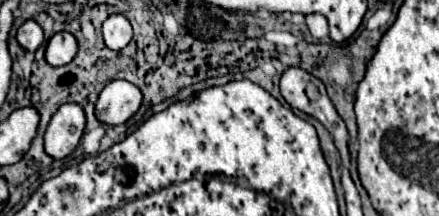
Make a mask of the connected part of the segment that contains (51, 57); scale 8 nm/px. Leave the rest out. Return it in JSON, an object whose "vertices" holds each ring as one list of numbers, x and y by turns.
{"vertices":[[58,32,48,40,46,46,46,62,54,68,66,66,78,52,76,38,70,32]]}

